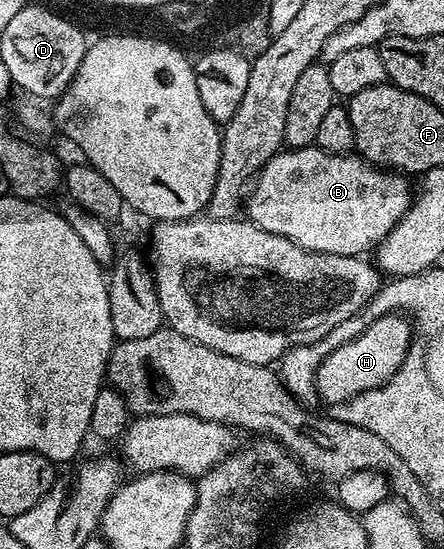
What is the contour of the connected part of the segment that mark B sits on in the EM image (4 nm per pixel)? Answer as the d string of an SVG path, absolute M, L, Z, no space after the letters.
M315 145L284 149L266 161L251 184L246 195L246 219L255 227L266 229L266 233L286 237L307 251L363 256L379 247L390 229L394 229L394 225L398 225L398 221L408 212L414 195L410 187L408 191L408 183L404 179L407 178L403 174L367 163L356 153L331 155Z

